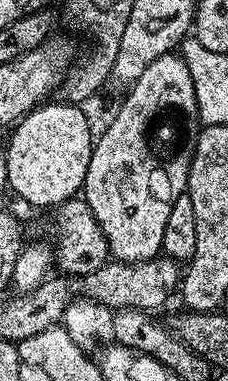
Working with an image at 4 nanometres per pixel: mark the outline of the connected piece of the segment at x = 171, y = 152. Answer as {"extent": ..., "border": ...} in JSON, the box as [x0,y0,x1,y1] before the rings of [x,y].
{"extent":[84,54,200,262],"border":[[[171,54],[156,58],[136,82],[129,85],[126,101],[122,104],[122,109],[114,116],[114,121],[106,128],[106,133],[102,137],[97,137],[90,153],[88,170],[86,171],[86,183],[84,185],[84,199],[96,214],[96,222],[100,224],[100,230],[104,232],[104,238],[110,247],[110,255],[114,260],[125,260],[133,262],[136,260],[151,260],[152,257],[162,252],[162,243],[164,242],[164,226],[168,226],[168,214],[172,214],[172,206],[176,198],[180,198],[186,192],[186,183],[188,182],[188,173],[190,172],[190,163],[194,157],[194,147],[198,141],[200,131],[200,121],[198,118],[198,107],[196,106],[195,90],[192,86],[192,74],[188,74],[188,66],[183,62],[181,55]]]}

